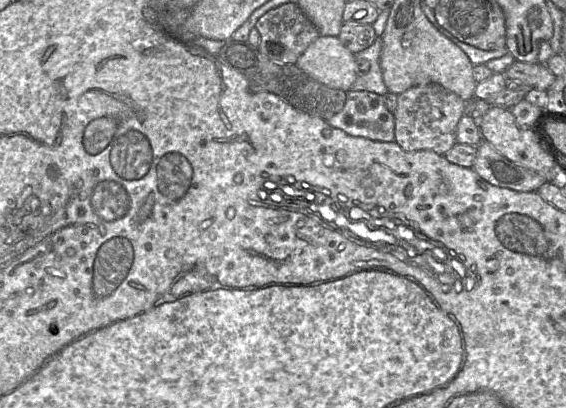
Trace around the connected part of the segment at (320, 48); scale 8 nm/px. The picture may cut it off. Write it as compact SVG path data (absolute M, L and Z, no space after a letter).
M319 36L295 63L316 81L343 91L352 90L358 77L355 55L333 36Z

